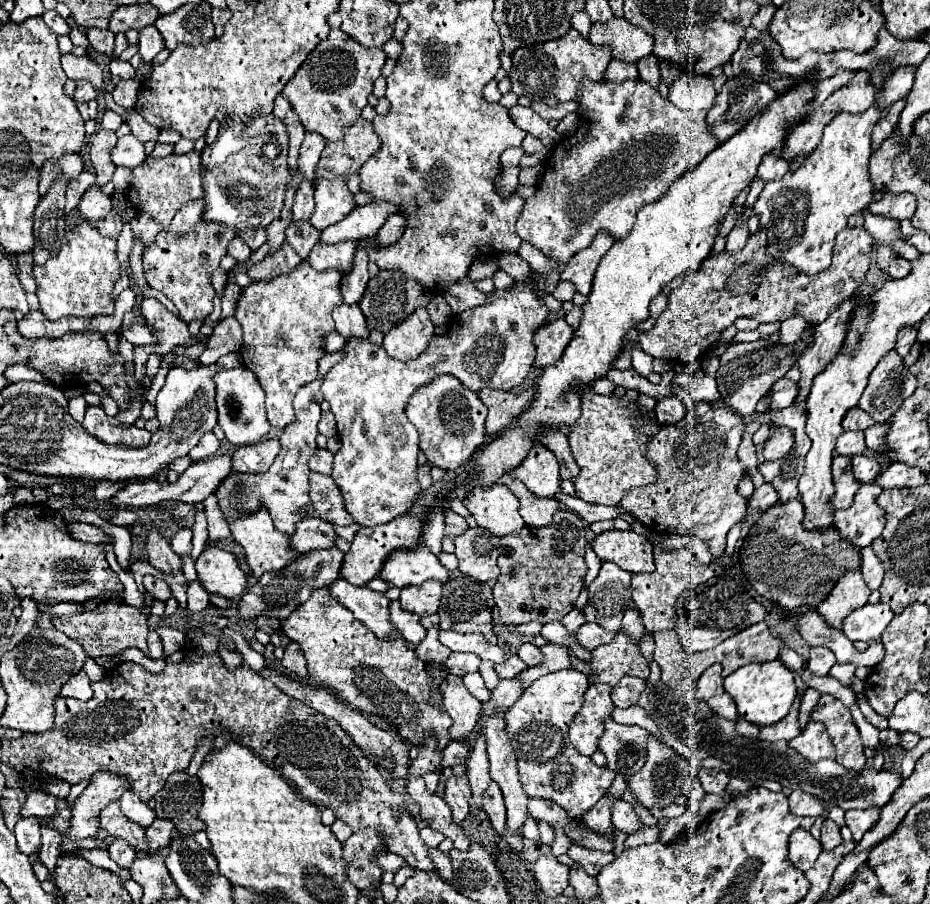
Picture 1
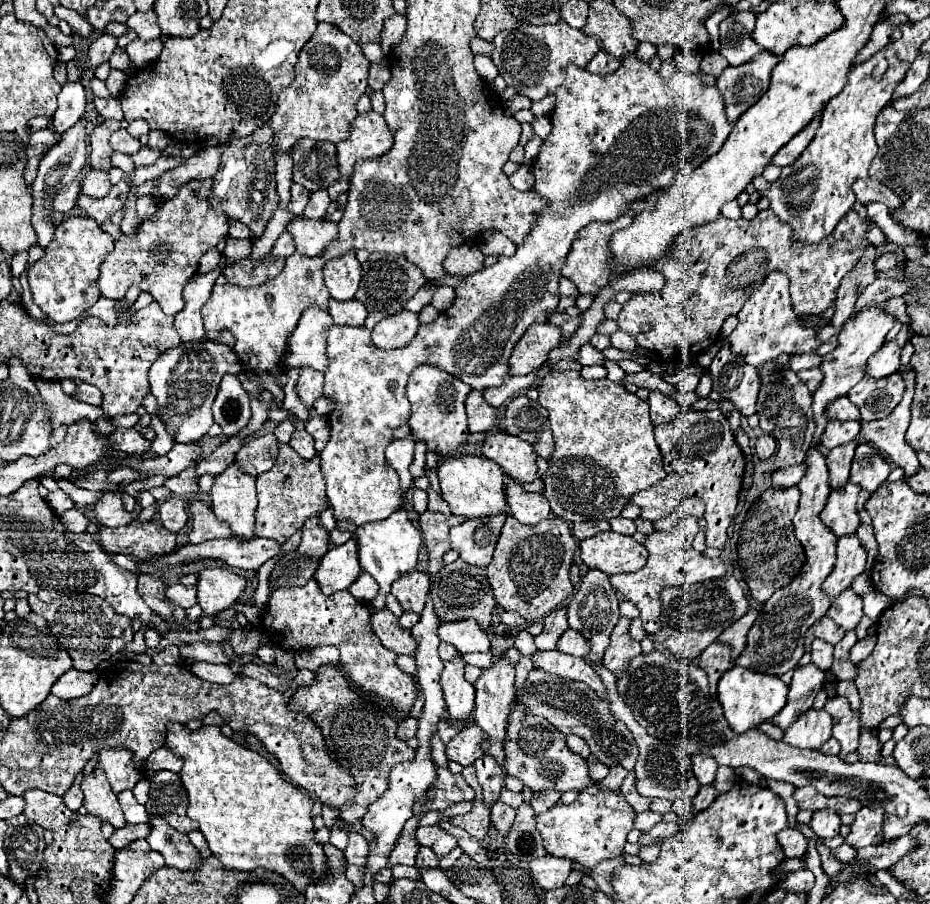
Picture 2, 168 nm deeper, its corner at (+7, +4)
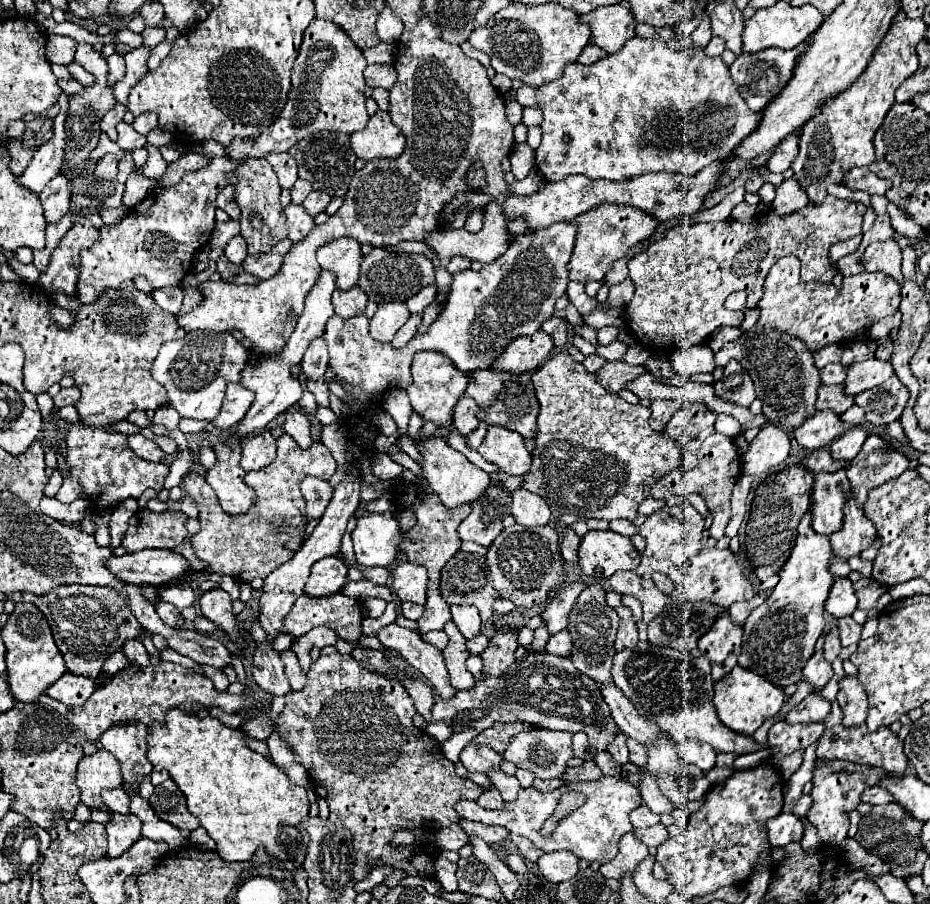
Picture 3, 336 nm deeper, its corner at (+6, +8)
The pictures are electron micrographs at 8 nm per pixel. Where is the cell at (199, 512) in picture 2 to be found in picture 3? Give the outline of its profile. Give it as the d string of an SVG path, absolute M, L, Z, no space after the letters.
M282 435L278 441L278 457L274 463L260 471L246 473L246 485L252 485L256 493L256 503L238 517L230 517L216 499L214 489L204 481L202 475L190 473L184 479L184 491L192 495L200 509L202 531L190 539L194 553L212 565L220 575L230 575L238 581L250 583L256 577L266 579L276 567L290 561L294 553L306 541L306 503L302 501L300 481L308 475L330 479L336 471L336 461L330 451L320 443L312 443L310 449L302 449L290 435Z

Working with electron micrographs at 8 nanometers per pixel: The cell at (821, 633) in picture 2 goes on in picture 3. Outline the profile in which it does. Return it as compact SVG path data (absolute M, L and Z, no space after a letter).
M842 617L842 619L838 621L838 629L840 629L840 641L842 641L842 647L848 647L848 645L860 641L862 625L858 625L852 617Z

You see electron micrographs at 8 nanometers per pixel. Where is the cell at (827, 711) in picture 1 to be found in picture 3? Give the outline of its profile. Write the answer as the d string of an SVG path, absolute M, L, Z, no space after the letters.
M844 675L840 679L840 689L838 689L836 701L840 703L840 707L844 711L844 721L842 723L846 727L854 727L854 725L860 725L860 723L866 721L868 697L866 697L858 677Z

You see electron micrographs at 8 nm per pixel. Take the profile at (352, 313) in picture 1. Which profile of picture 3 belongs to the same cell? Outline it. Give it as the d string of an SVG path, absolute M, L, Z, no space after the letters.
M356 285L346 289L346 291L336 289L334 295L332 295L332 305L336 309L336 315L340 315L344 319L356 317L356 315L364 315L366 303L368 303L366 293L362 293L362 289L358 289Z

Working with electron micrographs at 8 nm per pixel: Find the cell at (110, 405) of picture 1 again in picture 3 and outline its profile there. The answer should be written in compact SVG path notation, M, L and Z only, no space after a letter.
M68 387L68 389L60 389L60 393L54 397L54 405L60 409L64 405L74 405L80 397L80 391L76 387Z

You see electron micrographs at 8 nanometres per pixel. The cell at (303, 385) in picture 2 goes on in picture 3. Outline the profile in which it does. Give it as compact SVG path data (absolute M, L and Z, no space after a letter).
M316 337L308 345L304 359L302 359L302 369L308 379L314 379L314 381L324 379L324 373L328 369L328 349L326 349L324 337Z

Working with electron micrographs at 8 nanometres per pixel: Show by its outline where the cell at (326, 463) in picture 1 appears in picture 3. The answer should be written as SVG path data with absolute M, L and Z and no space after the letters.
M298 405L292 409L286 409L286 423L284 423L284 433L288 433L302 449L308 449L312 445L312 435L310 435L310 421L308 417L300 411Z

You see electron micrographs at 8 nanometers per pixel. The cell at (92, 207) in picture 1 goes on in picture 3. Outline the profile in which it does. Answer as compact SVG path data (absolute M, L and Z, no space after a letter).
M104 155L98 163L96 163L96 177L100 179L114 179L116 177L116 167L118 167L118 159L114 155Z

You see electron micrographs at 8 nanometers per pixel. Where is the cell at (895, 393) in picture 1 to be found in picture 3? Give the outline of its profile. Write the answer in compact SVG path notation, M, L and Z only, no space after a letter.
M892 375L880 387L874 387L854 397L854 403L862 407L866 413L866 423L876 427L896 421L906 401L908 401L908 389L896 375Z

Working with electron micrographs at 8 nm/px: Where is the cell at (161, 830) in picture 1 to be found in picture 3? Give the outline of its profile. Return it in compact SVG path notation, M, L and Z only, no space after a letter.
M110 815L110 821L106 823L106 833L108 833L108 857L120 857L134 841L138 841L140 835L140 825L138 817L134 815Z

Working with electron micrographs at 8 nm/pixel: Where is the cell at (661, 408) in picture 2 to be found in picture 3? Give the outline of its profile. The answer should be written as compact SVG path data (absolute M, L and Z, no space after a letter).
M652 401L650 409L652 409L652 417L650 417L650 427L654 431L664 431L666 423L670 421L670 417L674 415L674 411L680 407L678 401Z

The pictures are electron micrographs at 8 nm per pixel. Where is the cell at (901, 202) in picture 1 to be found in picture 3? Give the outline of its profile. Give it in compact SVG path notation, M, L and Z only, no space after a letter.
M856 167L856 169L850 169L846 173L846 177L842 179L842 185L850 187L850 189L862 189L870 195L878 193L878 195L884 195L888 189L890 189L890 181L886 179L880 179L876 173L872 173L868 167Z

